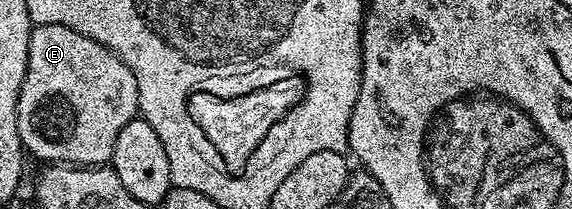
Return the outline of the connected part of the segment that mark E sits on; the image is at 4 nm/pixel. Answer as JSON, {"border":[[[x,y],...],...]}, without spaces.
{"border":[[[40,24],[32,27],[29,38],[29,62],[25,70],[25,82],[21,86],[19,95],[19,137],[24,149],[31,152],[39,160],[47,160],[48,165],[66,164],[68,166],[103,166],[108,163],[113,154],[113,146],[117,146],[117,134],[125,130],[130,120],[136,119],[139,110],[139,95],[137,94],[137,78],[133,78],[133,70],[125,66],[125,62],[116,52],[111,52],[105,46],[101,46],[93,38],[85,38],[85,34],[77,34],[77,30],[69,30],[69,26],[53,26],[52,24]]]}

